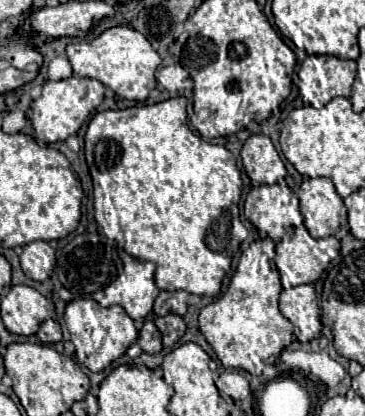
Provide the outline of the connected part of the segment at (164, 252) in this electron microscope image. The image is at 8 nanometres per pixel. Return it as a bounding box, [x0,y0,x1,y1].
[85,97,247,297]

